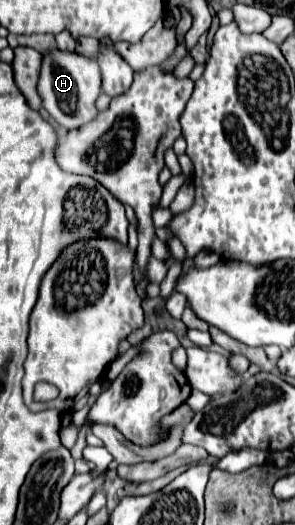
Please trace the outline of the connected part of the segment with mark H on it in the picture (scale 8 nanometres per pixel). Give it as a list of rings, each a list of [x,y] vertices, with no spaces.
[[[60,49],[44,55],[38,91],[44,99],[44,109],[54,117],[58,125],[66,129],[78,129],[90,123],[98,115],[96,99],[100,95],[100,87],[102,87],[100,67],[94,59],[86,59],[84,55]]]

